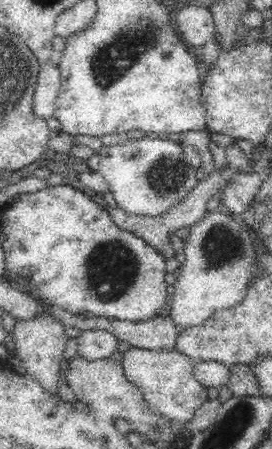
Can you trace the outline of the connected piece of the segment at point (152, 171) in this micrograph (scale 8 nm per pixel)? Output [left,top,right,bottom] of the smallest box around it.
[98,136,198,219]

